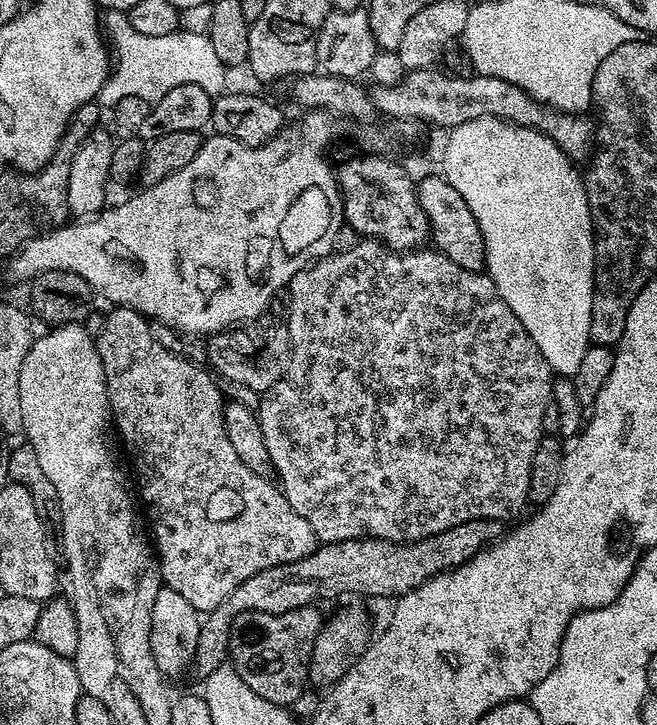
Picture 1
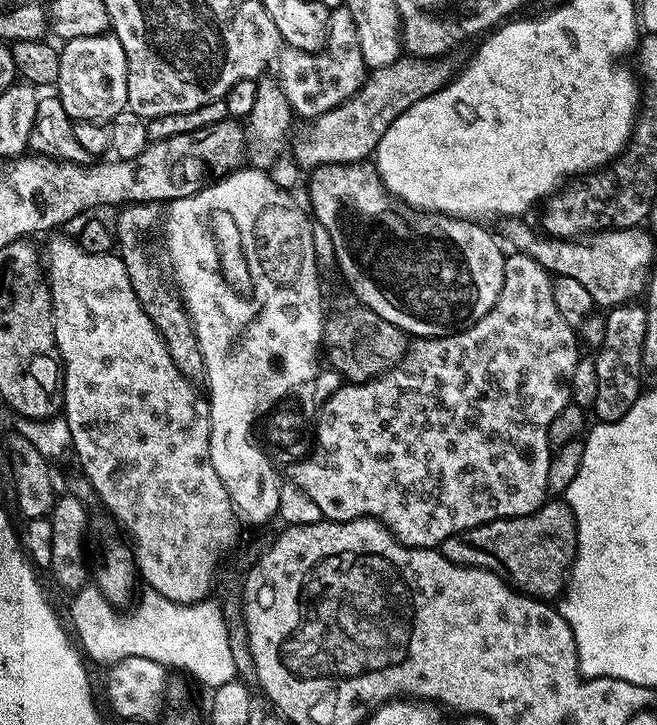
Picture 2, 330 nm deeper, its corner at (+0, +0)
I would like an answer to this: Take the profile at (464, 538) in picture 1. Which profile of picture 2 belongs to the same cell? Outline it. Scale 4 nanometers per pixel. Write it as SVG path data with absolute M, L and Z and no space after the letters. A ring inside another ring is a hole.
M552 498L537 510L509 520L495 520L454 534L438 549L452 564L493 572L518 592L545 602L559 597L566 587L572 561L576 559L576 520L563 499Z

